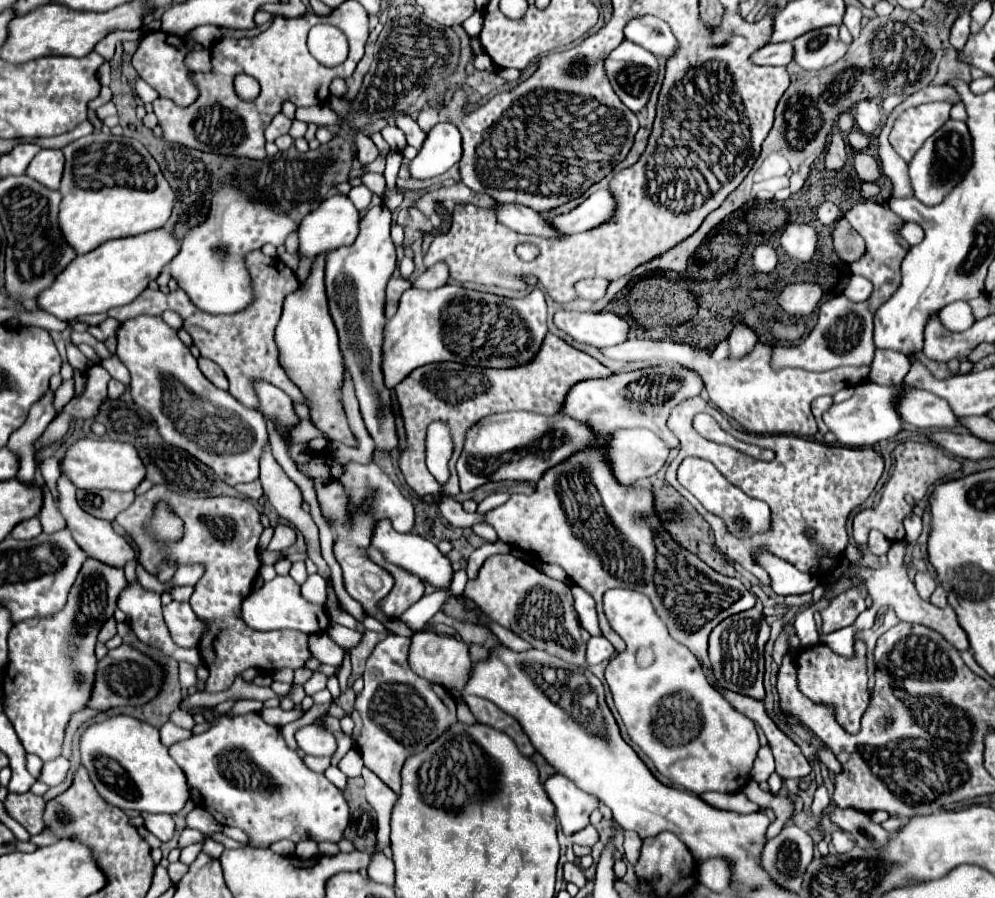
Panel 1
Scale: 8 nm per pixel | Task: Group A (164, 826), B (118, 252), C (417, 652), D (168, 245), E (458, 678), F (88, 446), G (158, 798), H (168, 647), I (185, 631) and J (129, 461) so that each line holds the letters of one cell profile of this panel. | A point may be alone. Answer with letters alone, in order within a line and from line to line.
A
B D
C E
F J
G
H
I

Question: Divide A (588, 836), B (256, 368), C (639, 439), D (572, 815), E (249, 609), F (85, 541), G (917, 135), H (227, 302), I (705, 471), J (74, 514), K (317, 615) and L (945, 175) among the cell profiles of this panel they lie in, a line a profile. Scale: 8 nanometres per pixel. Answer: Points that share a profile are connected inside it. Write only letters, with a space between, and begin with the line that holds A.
A
B
C
D
E K
F J
G
H
I
L

